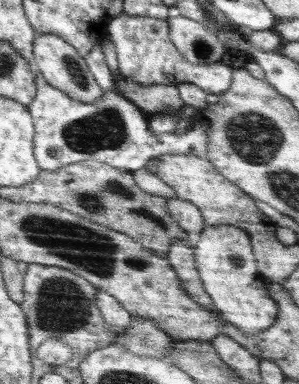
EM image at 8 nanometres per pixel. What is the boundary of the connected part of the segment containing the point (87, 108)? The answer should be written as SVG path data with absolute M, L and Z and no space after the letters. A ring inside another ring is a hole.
M97 41L96 47L85 59L93 77L104 89L104 95L93 103L74 101L63 90L45 81L43 74L33 66L37 92L35 99L27 108L32 114L36 132L33 155L42 171L57 171L63 169L65 165L96 160L132 173L145 167L148 161L157 155L193 154L199 158L206 158L208 153L206 123L193 124L184 135L174 135L174 132L159 135L150 133L149 116L116 91L115 81L102 53L101 42Z

